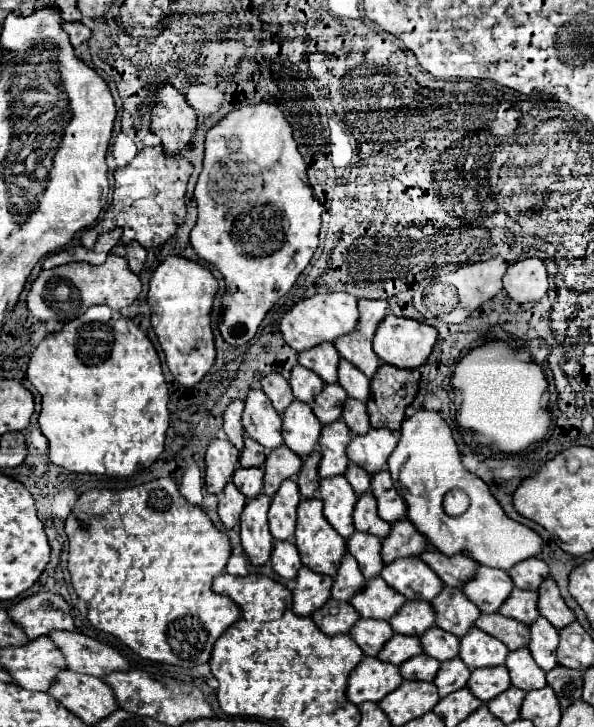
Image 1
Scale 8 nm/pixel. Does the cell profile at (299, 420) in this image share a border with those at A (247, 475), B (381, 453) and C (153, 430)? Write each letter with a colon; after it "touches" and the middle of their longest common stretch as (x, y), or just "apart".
A: apart
B: apart
C: apart

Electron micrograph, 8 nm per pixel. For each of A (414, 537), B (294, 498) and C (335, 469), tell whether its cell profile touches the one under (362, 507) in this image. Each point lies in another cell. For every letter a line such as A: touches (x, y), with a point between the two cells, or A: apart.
A: touches (389, 533)
B: apart
C: apart

